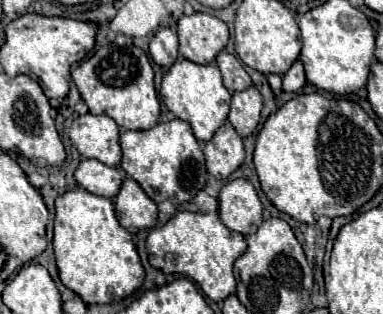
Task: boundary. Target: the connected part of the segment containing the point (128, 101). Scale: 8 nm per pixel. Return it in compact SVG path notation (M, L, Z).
M127 39L127 43L105 45L71 73L89 113L109 115L121 129L151 129L159 119L159 99L153 85L153 69L147 55Z

